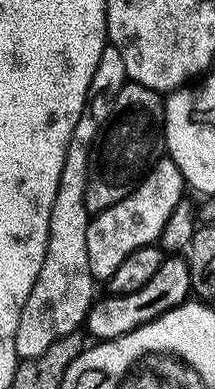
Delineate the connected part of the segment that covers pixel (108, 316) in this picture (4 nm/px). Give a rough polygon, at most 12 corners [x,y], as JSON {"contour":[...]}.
{"contour":[[165,257],[154,280],[108,296],[86,330],[109,342],[177,310],[192,297],[192,273]]}

